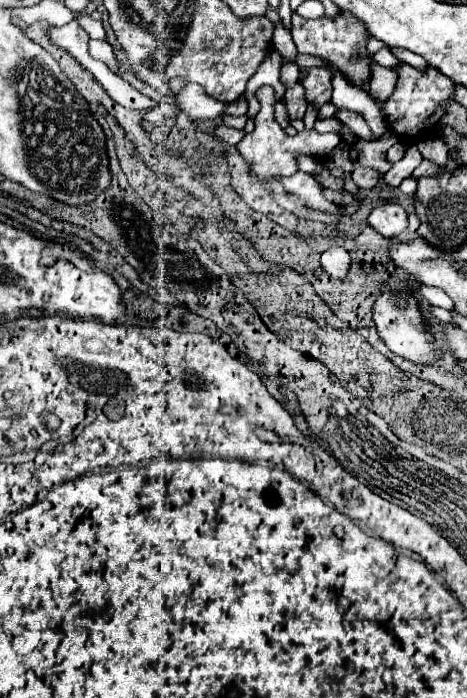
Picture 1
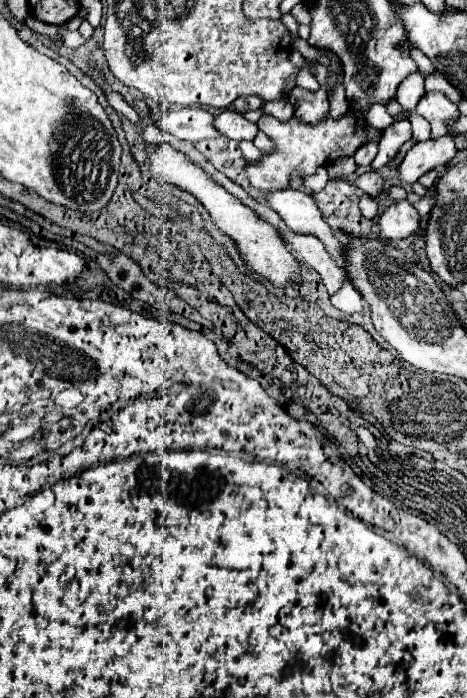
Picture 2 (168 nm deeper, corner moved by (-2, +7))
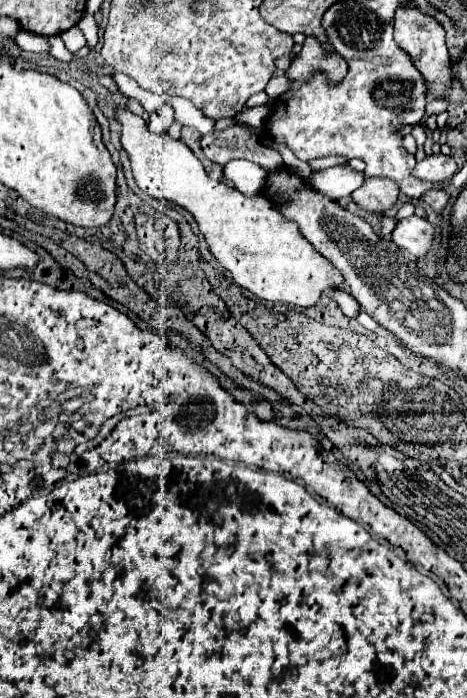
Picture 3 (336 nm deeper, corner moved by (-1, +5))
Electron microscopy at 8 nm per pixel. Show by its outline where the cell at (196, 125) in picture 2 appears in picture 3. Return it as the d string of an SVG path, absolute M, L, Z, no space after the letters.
M164 102L162 106L156 108L156 112L150 114L150 122L148 128L152 132L170 132L170 126L174 124L174 110L168 102Z

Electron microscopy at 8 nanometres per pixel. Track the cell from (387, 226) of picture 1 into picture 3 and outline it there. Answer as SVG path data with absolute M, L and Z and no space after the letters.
M410 216L410 218L398 222L396 230L392 232L392 240L410 258L420 260L428 254L428 250L432 246L434 226L426 218Z

